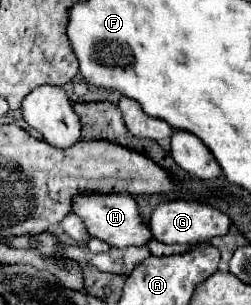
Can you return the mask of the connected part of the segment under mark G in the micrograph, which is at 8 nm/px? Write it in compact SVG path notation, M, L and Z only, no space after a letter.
M169 200L159 204L149 220L153 238L165 242L165 244L201 244L209 242L211 238L225 236L231 228L231 220L225 212L221 212L215 206L189 202L189 200Z

